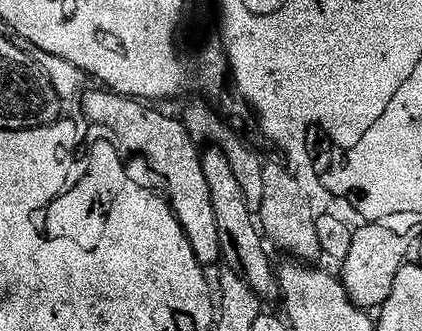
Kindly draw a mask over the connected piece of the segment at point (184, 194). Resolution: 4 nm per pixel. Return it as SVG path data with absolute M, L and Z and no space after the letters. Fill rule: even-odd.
M89 90L80 97L79 105L86 118L101 128L109 128L127 151L145 159L146 166L161 179L160 187L179 218L183 234L187 234L187 242L191 242L197 261L202 266L220 265L219 225L215 222L215 206L211 206L211 190L203 174L198 141L193 139L176 115L164 116L153 109L156 107L112 90L99 91Z

